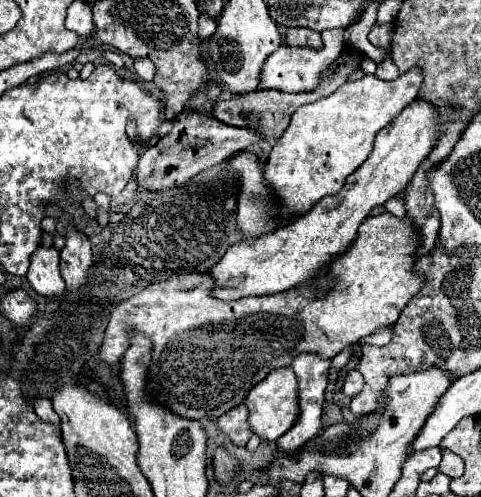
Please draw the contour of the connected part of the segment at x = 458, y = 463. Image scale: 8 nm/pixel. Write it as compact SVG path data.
M443 449L443 459L441 459L441 465L439 465L439 471L445 473L445 475L449 475L451 479L457 479L457 477L463 475L465 463L463 463L463 459L459 455Z

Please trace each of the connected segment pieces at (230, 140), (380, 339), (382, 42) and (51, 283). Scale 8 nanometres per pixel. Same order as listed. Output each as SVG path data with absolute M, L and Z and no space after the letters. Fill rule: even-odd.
M185 109L175 121L173 131L165 139L161 139L157 145L145 149L145 153L139 159L139 171L137 171L137 185L151 189L151 191L169 191L185 181L189 181L199 171L205 171L213 165L223 163L237 151L245 151L249 145L259 141L261 137L255 131L229 127L225 123L219 123L217 119L211 119L207 115L195 113L191 109Z
M393 325L391 327L387 327L383 333L377 333L377 335L373 335L373 337L365 337L363 339L363 343L359 343L359 345L377 345L377 347L381 347L381 345L387 345L387 339L391 337L391 331L393 331Z
M373 25L369 31L369 41L377 47L391 47L391 25Z
M39 247L31 257L27 279L37 295L61 299L65 295L65 281L59 273L59 251L55 247Z

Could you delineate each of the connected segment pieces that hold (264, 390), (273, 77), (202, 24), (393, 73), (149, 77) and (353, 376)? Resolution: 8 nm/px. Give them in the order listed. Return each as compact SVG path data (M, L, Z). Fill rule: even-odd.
M283 367L281 371L271 371L265 381L257 383L253 391L247 395L247 407L249 407L249 423L251 429L265 441L277 441L293 423L297 421L299 415L299 395L297 395L297 377L291 367Z
M329 29L323 31L323 49L315 51L315 49L299 49L299 47L285 47L281 45L273 55L269 55L269 59L265 59L263 67L261 67L261 87L257 89L277 89L277 91L285 91L285 93L303 93L303 91L313 91L321 77L323 71L337 59L337 55L343 49L343 31L345 29Z
M203 13L199 19L198 30L201 41L205 41L205 39L210 37L215 32L216 27L217 18L213 19L212 17L209 17L208 15L205 15L205 13Z
M387 57L383 63L377 65L377 73L375 73L375 75L377 75L379 79L383 79L383 81L393 81L393 79L399 77L399 71L397 71L395 63L391 61L391 57Z
M133 59L134 69L139 77L144 81L153 81L156 68L150 59ZM141 72L143 72L143 77L141 77Z
M351 371L347 377L345 377L345 383L343 383L343 393L353 399L355 395L361 393L361 387L363 387L363 379L361 379L361 373L359 371Z

